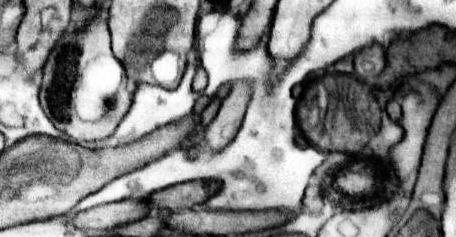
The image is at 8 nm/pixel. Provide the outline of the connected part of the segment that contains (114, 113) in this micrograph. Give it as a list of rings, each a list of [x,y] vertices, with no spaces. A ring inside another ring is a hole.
[[[105,17],[91,19],[85,29],[71,29],[51,51],[41,85],[41,107],[53,125],[77,141],[99,141],[109,137],[131,105],[125,89],[125,67],[111,51]]]

